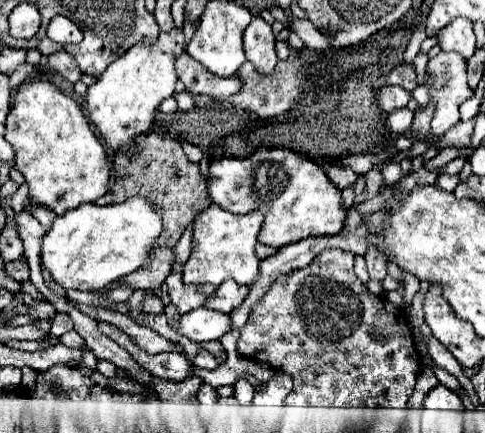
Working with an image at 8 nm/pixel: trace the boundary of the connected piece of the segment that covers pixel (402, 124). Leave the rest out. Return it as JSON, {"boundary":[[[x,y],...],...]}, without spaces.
{"boundary":[[[407,107],[396,109],[394,113],[386,115],[386,127],[390,129],[390,133],[402,135],[410,129],[412,120],[413,112]]]}

